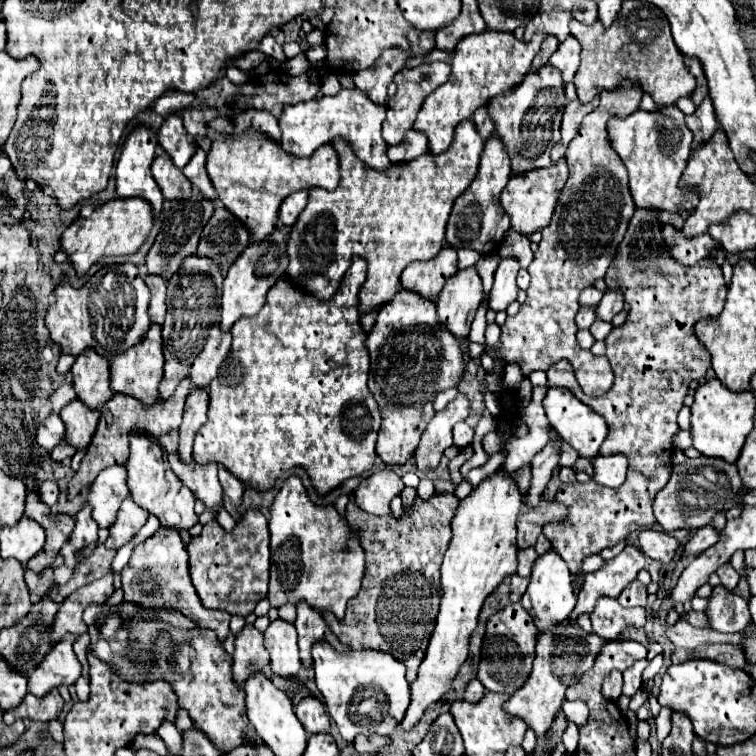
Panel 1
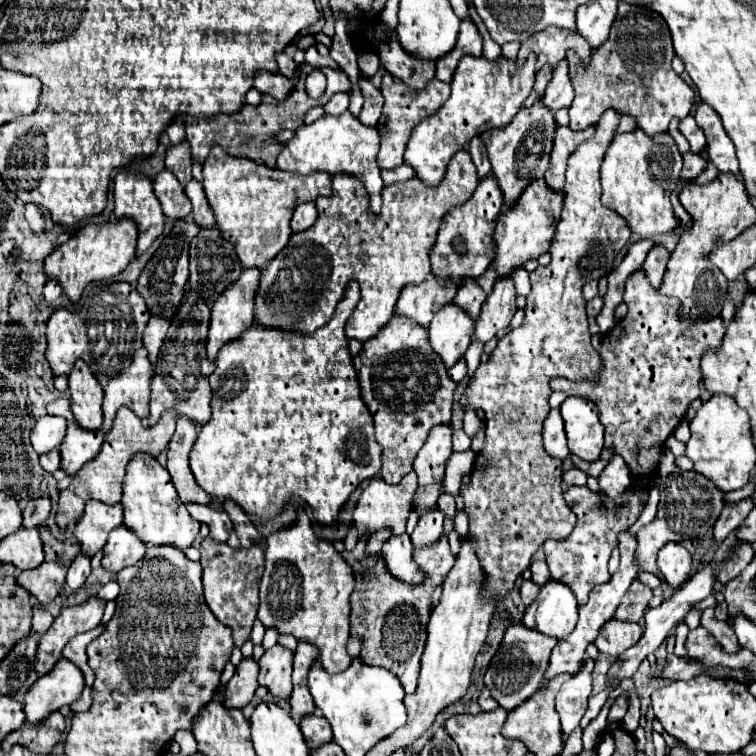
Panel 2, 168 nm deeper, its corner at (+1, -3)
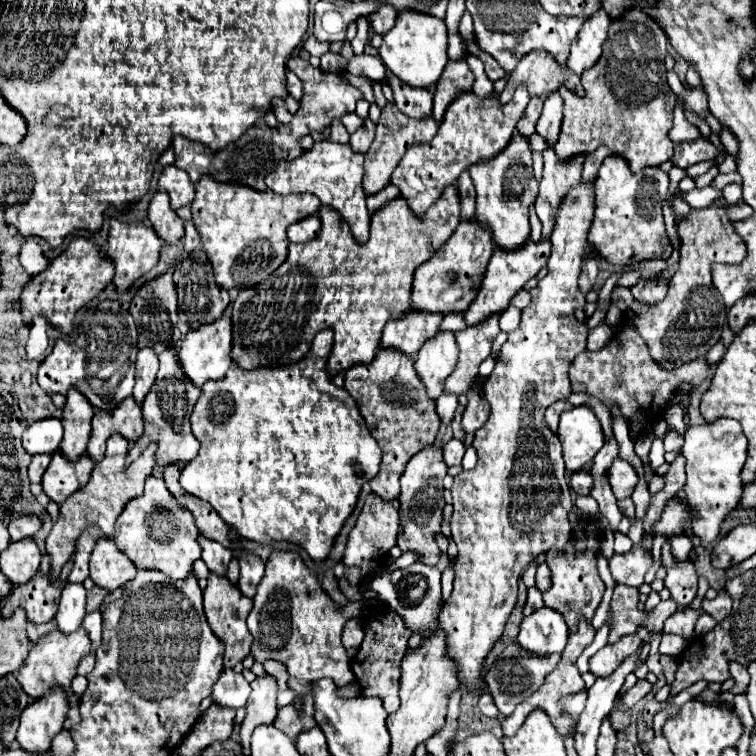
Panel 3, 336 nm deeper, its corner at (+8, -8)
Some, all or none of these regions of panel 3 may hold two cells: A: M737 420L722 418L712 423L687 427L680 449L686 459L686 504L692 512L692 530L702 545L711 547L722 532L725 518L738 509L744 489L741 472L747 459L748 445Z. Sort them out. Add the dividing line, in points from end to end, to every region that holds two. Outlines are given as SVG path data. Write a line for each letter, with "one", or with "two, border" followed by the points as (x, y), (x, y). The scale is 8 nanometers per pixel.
A: one

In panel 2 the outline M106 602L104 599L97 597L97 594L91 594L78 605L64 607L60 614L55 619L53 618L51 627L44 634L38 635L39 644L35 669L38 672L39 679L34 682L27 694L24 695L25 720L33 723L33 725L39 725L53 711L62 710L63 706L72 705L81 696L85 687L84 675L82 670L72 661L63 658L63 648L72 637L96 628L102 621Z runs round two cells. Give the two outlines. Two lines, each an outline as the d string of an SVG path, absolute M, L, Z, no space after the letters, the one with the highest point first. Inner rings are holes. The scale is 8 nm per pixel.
M91 594L91 596L87 597L85 601L82 601L78 605L64 607L60 611L60 614L55 619L53 618L51 627L44 634L38 635L39 644L36 653L35 669L39 676L49 673L55 667L55 663L63 658L63 648L72 637L87 633L91 629L96 628L102 621L106 602L104 599L97 597L97 594Z
M59 659L55 667L39 676L24 695L25 720L39 725L53 711L72 705L81 696L84 683L81 669L69 659Z

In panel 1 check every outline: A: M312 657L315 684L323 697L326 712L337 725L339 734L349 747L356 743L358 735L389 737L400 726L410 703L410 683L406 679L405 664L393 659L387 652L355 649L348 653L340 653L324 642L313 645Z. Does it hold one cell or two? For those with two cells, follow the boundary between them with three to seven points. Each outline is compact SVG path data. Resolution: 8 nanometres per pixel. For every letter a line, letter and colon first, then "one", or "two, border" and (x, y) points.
A: one

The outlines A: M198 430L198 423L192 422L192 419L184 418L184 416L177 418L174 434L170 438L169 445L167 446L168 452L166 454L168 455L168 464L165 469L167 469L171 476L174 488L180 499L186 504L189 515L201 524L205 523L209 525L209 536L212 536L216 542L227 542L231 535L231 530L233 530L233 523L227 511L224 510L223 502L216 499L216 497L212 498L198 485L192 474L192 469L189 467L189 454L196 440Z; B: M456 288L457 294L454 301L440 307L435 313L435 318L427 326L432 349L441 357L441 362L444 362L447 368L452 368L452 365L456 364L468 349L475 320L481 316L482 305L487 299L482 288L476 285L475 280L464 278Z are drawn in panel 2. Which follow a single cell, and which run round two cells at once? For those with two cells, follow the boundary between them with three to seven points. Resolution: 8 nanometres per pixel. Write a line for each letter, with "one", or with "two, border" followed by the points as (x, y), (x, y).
A: two, border (213, 498), (205, 505), (199, 502), (188, 502), (186, 504)
B: two, border (454, 302), (460, 305), (474, 320)

